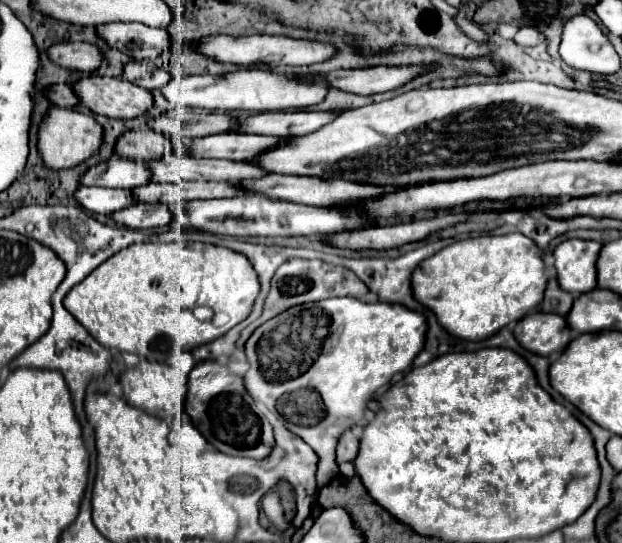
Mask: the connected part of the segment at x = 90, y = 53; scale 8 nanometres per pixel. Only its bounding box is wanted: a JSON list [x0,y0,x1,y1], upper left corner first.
[50,43,104,73]

